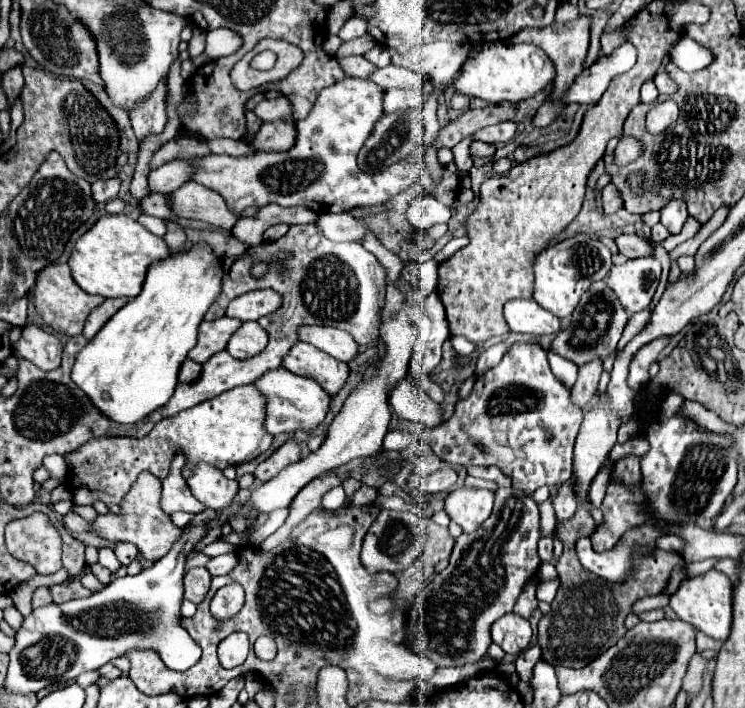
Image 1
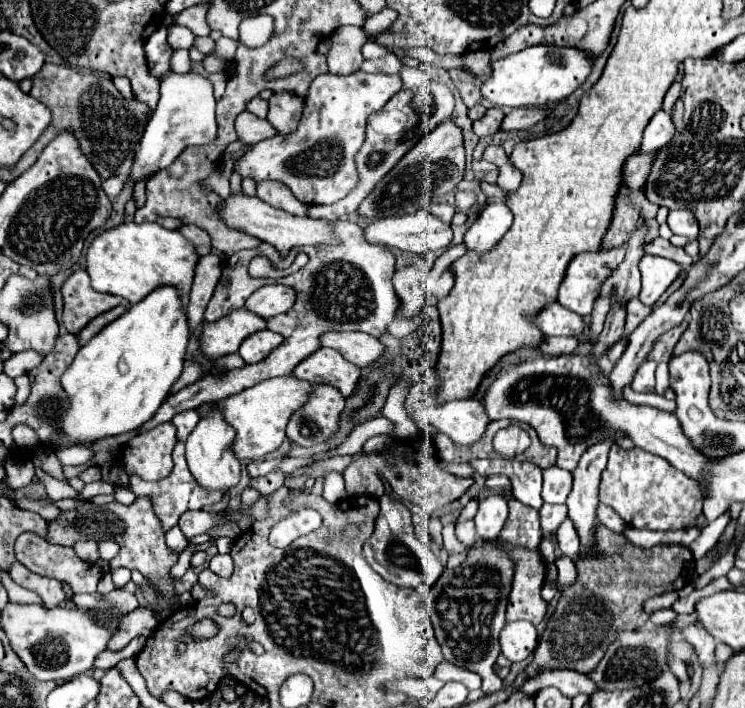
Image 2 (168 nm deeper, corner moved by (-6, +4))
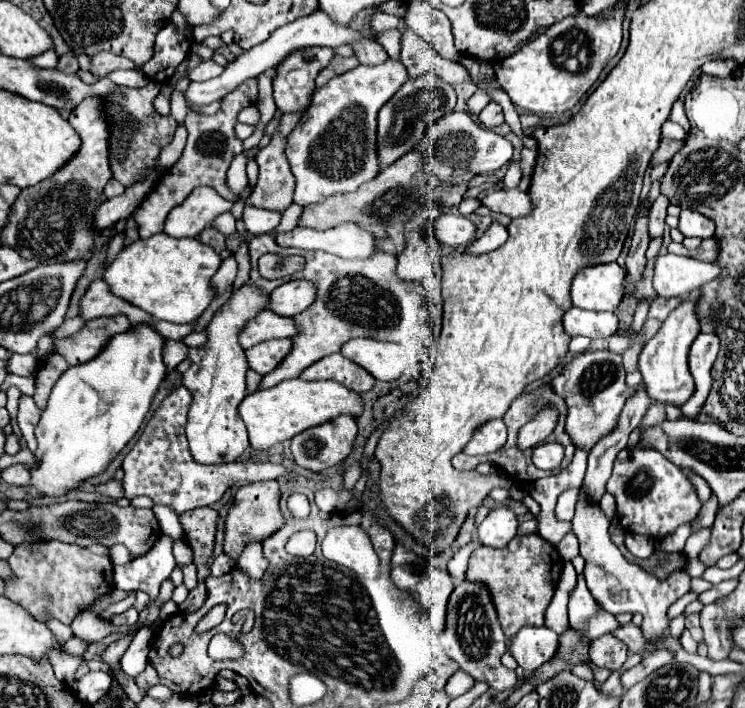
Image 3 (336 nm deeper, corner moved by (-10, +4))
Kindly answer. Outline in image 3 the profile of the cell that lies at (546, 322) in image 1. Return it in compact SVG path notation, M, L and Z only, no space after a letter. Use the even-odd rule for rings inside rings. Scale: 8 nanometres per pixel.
M573 307L563 317L563 327L567 335L589 337L589 339L607 339L617 333L619 319L615 313L597 313L597 311L583 311Z

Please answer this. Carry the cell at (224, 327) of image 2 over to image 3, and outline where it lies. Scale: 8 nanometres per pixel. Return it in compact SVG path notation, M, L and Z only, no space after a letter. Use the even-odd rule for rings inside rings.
M263 311L239 333L239 343L243 349L251 349L253 345L269 339L293 339L295 335L297 325L291 317L279 317L273 311Z

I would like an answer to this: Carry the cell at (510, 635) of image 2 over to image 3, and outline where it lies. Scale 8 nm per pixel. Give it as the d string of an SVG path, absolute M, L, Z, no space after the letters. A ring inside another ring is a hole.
M523 627L511 641L509 651L527 673L537 671L543 663L555 657L559 635L547 627Z

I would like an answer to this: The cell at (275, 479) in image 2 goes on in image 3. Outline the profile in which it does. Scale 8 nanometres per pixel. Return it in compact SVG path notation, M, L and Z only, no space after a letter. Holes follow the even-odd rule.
M259 481L259 483L249 483L243 485L233 499L233 505L227 513L225 519L225 543L223 551L231 559L237 559L247 543L263 543L271 533L279 531L285 525L285 517L279 511L279 483L277 481Z

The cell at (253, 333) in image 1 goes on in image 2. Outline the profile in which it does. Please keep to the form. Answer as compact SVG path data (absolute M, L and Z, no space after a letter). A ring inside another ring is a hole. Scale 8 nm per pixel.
M269 329L257 331L255 335L249 335L241 343L239 355L245 359L245 363L257 363L257 361L265 359L275 347L279 347L281 341L283 341L283 337L279 333L273 333Z

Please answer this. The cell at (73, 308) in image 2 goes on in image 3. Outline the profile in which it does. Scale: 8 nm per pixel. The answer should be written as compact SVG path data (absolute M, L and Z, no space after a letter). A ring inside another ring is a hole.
M101 279L93 281L81 301L81 317L89 321L89 319L111 317L111 315L121 315L121 313L129 317L131 325L151 325L153 323L153 317L149 313L113 295L105 281Z

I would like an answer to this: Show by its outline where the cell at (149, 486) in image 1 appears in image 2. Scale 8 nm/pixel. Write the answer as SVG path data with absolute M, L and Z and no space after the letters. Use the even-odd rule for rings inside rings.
M137 497L131 505L121 505L117 501L107 503L107 505L93 505L85 503L77 507L75 511L65 511L59 519L49 523L49 541L65 547L73 547L75 541L79 539L91 539L91 541L103 541L103 539L113 539L120 546L120 552L115 559L109 562L109 572L117 567L129 567L129 569L139 569L143 575L151 577L161 595L165 595L171 601L171 609L177 609L179 603L173 601L173 585L169 579L169 569L177 563L179 555L167 547L165 543L165 531L159 523L159 517L155 515L151 507L151 499L147 497Z

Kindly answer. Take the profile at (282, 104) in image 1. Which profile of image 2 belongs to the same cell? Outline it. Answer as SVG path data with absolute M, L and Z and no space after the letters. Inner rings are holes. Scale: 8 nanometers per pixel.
M255 97L255 99L251 99L251 101L249 101L249 105L247 105L247 111L251 111L253 115L257 115L257 117L265 119L265 117L267 117L267 107L269 107L269 103L267 103L265 99L261 99L261 97Z

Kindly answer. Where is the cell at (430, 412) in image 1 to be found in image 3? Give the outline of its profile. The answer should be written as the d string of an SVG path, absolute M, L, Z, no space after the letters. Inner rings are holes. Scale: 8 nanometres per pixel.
M501 419L485 423L479 431L475 431L473 439L467 443L463 453L467 455L489 455L499 451L507 441L507 427Z

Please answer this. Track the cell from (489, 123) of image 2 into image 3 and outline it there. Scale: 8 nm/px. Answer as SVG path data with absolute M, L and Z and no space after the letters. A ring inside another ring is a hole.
M491 101L491 103L479 113L479 121L481 121L487 129L501 125L501 123L503 123L503 109L501 109L501 105L495 103L495 101Z

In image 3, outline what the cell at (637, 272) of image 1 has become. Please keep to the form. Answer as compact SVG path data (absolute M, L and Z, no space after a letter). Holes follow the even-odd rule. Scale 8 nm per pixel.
M665 253L655 261L653 287L657 295L663 297L685 297L689 293L697 293L705 283L719 275L721 267L717 263Z

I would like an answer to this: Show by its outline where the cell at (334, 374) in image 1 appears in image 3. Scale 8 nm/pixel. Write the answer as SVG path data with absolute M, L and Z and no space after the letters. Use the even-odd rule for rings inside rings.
M341 353L327 355L327 357L319 359L317 363L313 363L311 367L307 367L301 373L301 379L307 379L307 381L333 379L333 381L339 381L357 393L365 393L375 385L375 379L363 367L349 361Z

